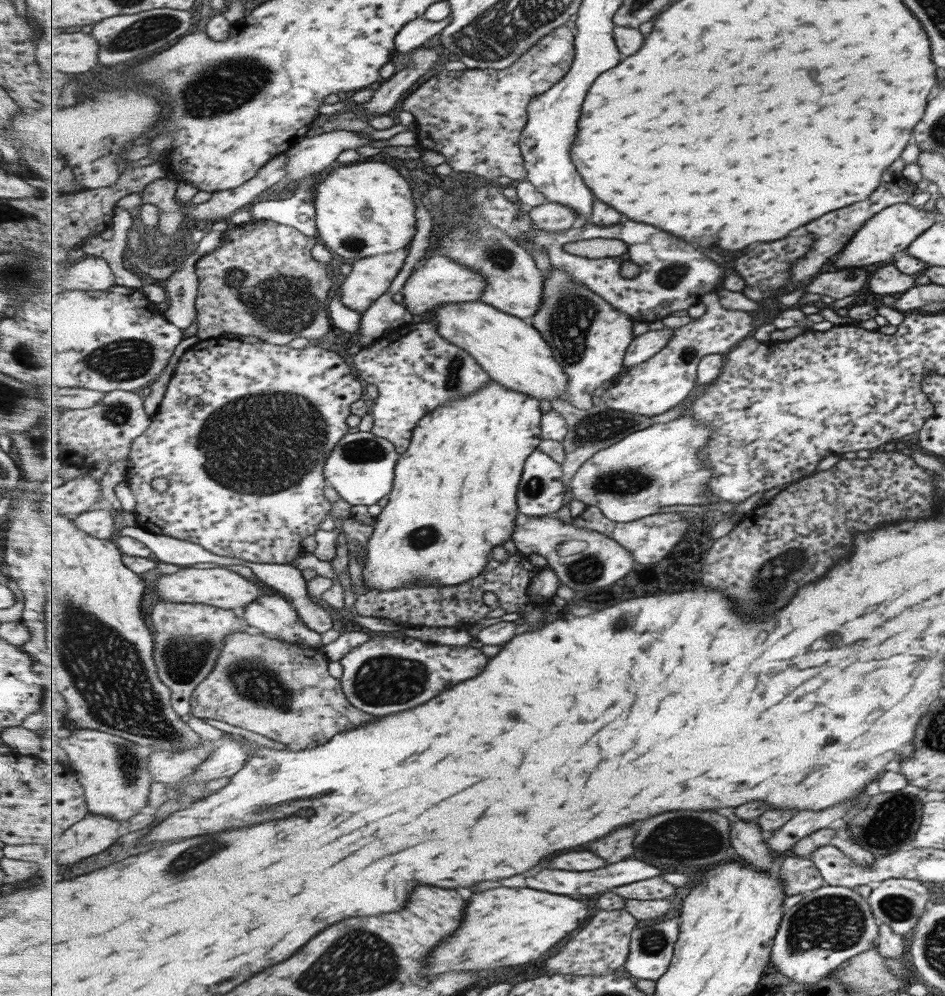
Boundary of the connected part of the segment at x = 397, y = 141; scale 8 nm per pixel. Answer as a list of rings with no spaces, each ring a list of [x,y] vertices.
[[[336,130],[335,132],[326,132],[313,138],[306,137],[299,144],[295,145],[287,152],[289,162],[287,162],[287,176],[283,178],[283,183],[299,182],[299,180],[317,172],[323,172],[341,156],[345,150],[357,149],[359,146],[373,146],[374,148],[383,148],[385,146],[413,146],[417,143],[417,136],[414,132],[403,131],[396,133],[387,140],[367,140],[361,137],[361,134],[352,130]]]

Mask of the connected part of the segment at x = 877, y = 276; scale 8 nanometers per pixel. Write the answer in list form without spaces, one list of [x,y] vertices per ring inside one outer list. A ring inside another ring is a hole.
[[[892,265],[875,269],[867,278],[867,288],[878,295],[902,293],[915,285],[915,275],[905,275]]]

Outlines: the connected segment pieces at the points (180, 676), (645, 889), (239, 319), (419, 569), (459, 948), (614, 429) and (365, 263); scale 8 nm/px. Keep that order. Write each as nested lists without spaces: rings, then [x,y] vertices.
[[[155,602],[150,621],[155,630],[155,653],[160,680],[171,688],[172,706],[181,717],[192,714],[192,694],[213,673],[231,634],[243,632],[233,609],[193,602]]]
[[[662,875],[634,882],[627,886],[613,888],[613,893],[623,895],[627,899],[635,900],[663,900],[672,898],[675,894],[675,886],[667,882]]]
[[[269,220],[239,225],[225,232],[225,242],[215,252],[203,256],[196,267],[199,275],[197,294],[198,333],[201,340],[211,340],[231,333],[236,337],[257,337],[275,345],[287,345],[295,338],[329,338],[333,330],[330,299],[333,298],[333,266],[313,255],[318,240],[305,235],[297,226],[280,225]]]
[[[491,380],[485,388],[481,388],[479,392],[469,394],[467,398],[461,398],[453,404],[441,406],[437,410],[433,410],[431,414],[427,414],[416,430],[413,432],[413,438],[407,451],[400,455],[396,467],[396,476],[394,480],[393,490],[388,496],[388,503],[382,508],[379,515],[374,518],[375,531],[369,539],[369,553],[367,553],[367,561],[362,565],[362,577],[367,591],[369,590],[399,590],[399,588],[407,588],[407,586],[459,586],[463,582],[469,582],[473,578],[477,578],[487,566],[489,560],[493,556],[493,548],[497,545],[505,544],[513,539],[513,532],[517,526],[517,516],[520,514],[520,506],[518,505],[518,493],[520,492],[520,484],[523,480],[524,469],[529,456],[533,454],[535,449],[540,448],[542,438],[542,416],[541,408],[537,398],[531,398],[523,392],[511,390],[503,384],[495,380]]]
[[[495,888],[485,890],[481,894],[475,894],[475,898],[469,904],[469,922],[461,926],[461,934],[457,938],[449,938],[437,954],[433,954],[433,968],[435,972],[447,972],[447,970],[485,970],[485,968],[503,968],[503,966],[515,966],[515,964],[527,964],[533,960],[539,960],[545,952],[549,952],[553,946],[557,946],[561,940],[571,936],[575,930],[584,926],[591,918],[590,903],[583,900],[575,900],[571,896],[563,894],[551,894],[541,892],[533,888]]]
[[[553,400],[553,408],[568,422],[569,434],[565,436],[563,445],[567,451],[567,460],[563,462],[564,468],[563,480],[572,480],[587,460],[591,460],[596,452],[609,448],[611,445],[627,438],[633,432],[645,430],[653,424],[651,416],[643,416],[641,414],[633,414],[625,411],[615,410],[604,404],[596,404],[589,410],[581,410],[575,407],[569,400]]]
[[[411,246],[399,253],[390,253],[352,262],[352,270],[341,287],[341,303],[364,313],[373,302],[389,292],[410,254]]]

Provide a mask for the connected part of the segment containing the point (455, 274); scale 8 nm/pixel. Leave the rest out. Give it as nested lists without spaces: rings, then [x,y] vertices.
[[[435,254],[423,266],[413,271],[403,287],[403,304],[417,316],[431,314],[433,310],[441,308],[443,304],[455,302],[471,302],[480,300],[487,280],[477,270],[466,268],[444,255]]]

